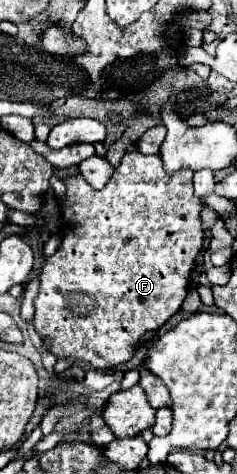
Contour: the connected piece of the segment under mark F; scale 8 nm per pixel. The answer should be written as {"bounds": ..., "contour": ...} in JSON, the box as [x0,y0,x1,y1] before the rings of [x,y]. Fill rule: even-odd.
{"bounds":[35,150,203,370],"contour":[[[137,150],[127,152],[121,158],[121,164],[117,166],[113,178],[107,182],[105,188],[101,190],[93,190],[85,178],[81,178],[81,174],[77,176],[65,176],[65,188],[67,194],[57,198],[57,202],[61,204],[63,210],[63,238],[61,238],[61,246],[57,248],[57,252],[53,256],[49,256],[41,268],[41,288],[39,294],[35,298],[35,330],[39,332],[41,338],[51,338],[51,352],[57,358],[75,358],[75,360],[85,360],[91,368],[95,370],[111,370],[117,364],[123,364],[127,360],[133,358],[135,348],[139,346],[141,338],[149,332],[159,330],[179,308],[181,302],[187,296],[187,286],[189,286],[189,274],[195,266],[195,260],[203,248],[203,226],[201,226],[201,202],[193,196],[193,172],[191,170],[181,170],[177,174],[167,174],[163,168],[163,162],[159,156],[145,156]]]}

